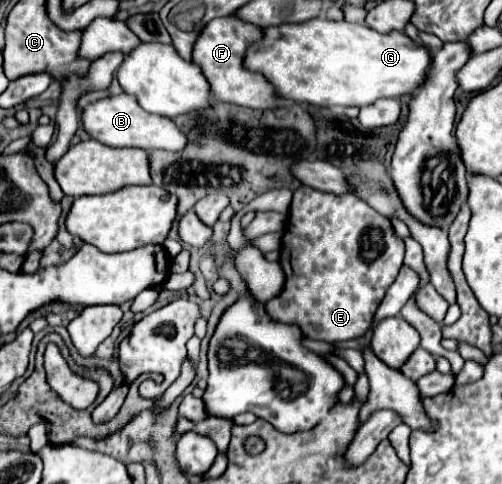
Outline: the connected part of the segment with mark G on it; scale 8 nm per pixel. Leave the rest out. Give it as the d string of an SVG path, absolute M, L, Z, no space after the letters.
M312 18L300 24L262 28L262 40L252 42L244 68L262 74L284 100L314 106L366 106L380 98L412 94L430 68L430 54L406 34L380 34L364 24Z

